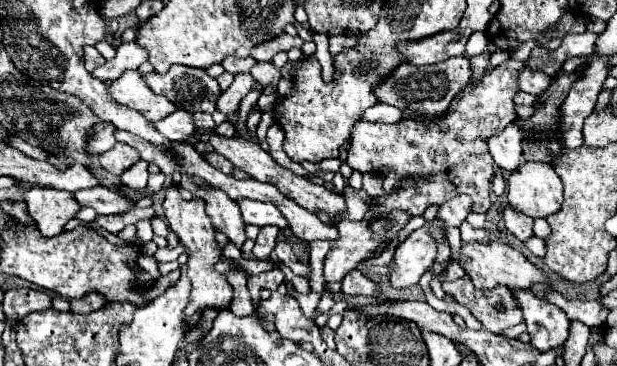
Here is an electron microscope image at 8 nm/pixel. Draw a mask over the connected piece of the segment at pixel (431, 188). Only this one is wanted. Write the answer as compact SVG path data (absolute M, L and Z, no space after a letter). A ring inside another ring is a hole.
M582 32L582 34L570 34L562 38L560 48L554 50L554 56L550 50L534 50L530 54L530 58L524 64L518 64L518 70L508 70L506 62L492 68L490 72L486 72L476 84L468 84L450 104L448 112L444 118L440 118L434 124L424 124L424 122L414 122L414 120L402 120L402 122L394 122L394 124L378 124L378 122L356 122L352 128L352 142L348 148L348 166L354 170L362 170L362 172L378 172L378 168L386 166L390 170L394 170L400 176L400 182L396 184L398 190L394 194L390 194L388 198L374 198L370 210L366 212L366 220L372 216L384 216L390 210L406 210L412 216L424 214L424 210L430 204L444 204L448 202L452 196L456 194L468 194L472 198L472 210L474 212L486 212L490 208L490 180L494 174L494 160L488 152L488 138L494 136L496 132L504 130L512 120L518 118L516 114L516 104L514 104L514 96L518 92L516 88L516 76L520 74L520 68L538 68L540 72L548 74L548 62L558 62L562 64L564 60L572 58L572 56L584 56L584 54L592 54L594 52L594 44L598 40L598 34L594 32Z

